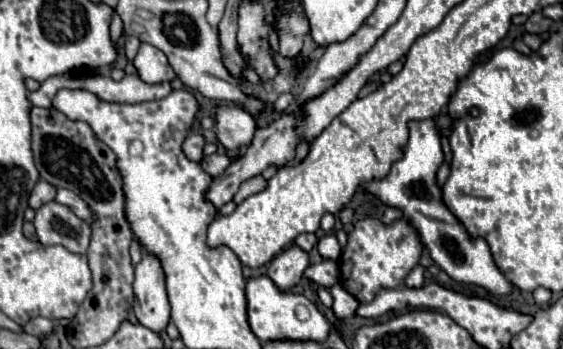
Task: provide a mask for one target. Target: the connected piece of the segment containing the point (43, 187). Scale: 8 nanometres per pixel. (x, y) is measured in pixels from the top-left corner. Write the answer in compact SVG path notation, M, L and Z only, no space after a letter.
M40 179L40 181L36 183L36 187L32 189L28 203L30 203L32 209L38 209L38 207L42 207L44 203L52 201L54 197L56 197L56 187L50 185L50 183L44 183L44 181Z

